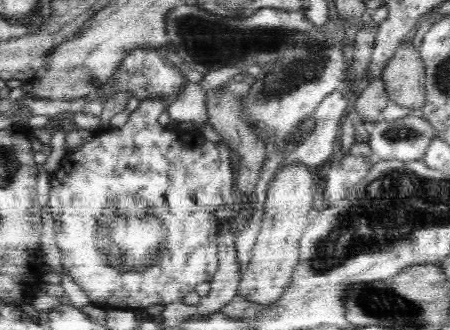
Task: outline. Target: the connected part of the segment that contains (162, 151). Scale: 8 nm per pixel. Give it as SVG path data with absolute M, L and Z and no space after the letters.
M155 99L142 100L142 103L129 115L125 124L119 128L109 128L96 133L90 141L79 146L70 156L66 155L56 171L49 176L49 206L55 221L55 242L62 253L61 264L63 269L72 276L82 293L88 298L91 305L100 308L132 310L138 312L140 308L163 304L164 306L183 302L188 291L194 291L199 283L211 281L218 269L218 233L222 222L214 214L218 207L233 209L238 207L239 195L234 189L235 165L232 158L233 149L228 147L224 139L218 143L204 138L197 128L185 126L181 129L174 127L158 127L158 101Z

